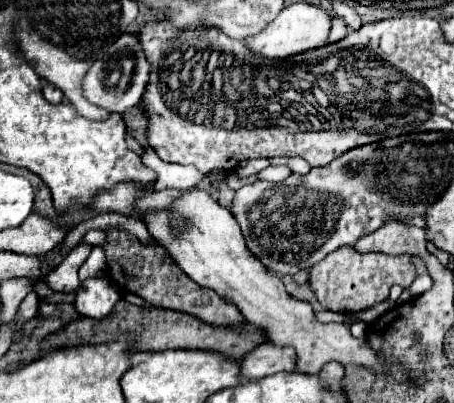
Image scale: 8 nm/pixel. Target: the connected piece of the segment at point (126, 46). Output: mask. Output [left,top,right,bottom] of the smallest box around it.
[81,33,149,113]

